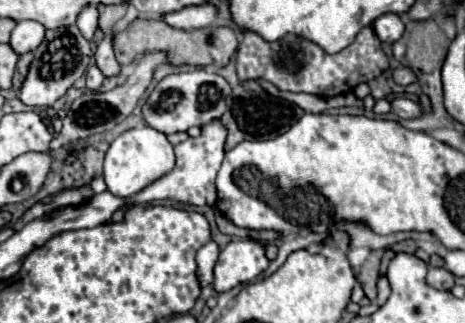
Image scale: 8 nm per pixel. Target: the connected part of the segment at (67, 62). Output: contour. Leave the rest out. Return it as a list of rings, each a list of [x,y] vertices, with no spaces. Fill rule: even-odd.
[[[76,26],[46,30],[46,40],[34,52],[34,60],[30,64],[28,76],[22,84],[22,90],[20,90],[18,98],[26,106],[32,106],[32,108],[52,106],[86,72],[86,68],[90,64],[90,58],[92,58],[90,42],[80,34],[80,30]]]

